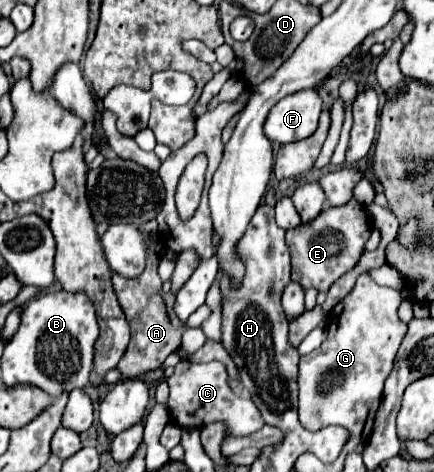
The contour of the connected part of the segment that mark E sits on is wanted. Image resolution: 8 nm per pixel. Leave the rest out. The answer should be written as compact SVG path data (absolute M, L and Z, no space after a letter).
M350 200L342 206L328 206L314 220L286 230L286 244L292 256L292 280L304 290L316 288L318 292L326 292L342 274L356 266L364 254L370 232L372 220L358 200Z

